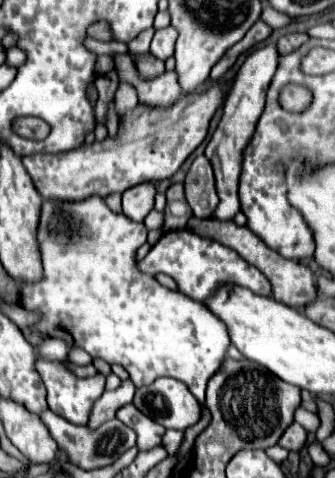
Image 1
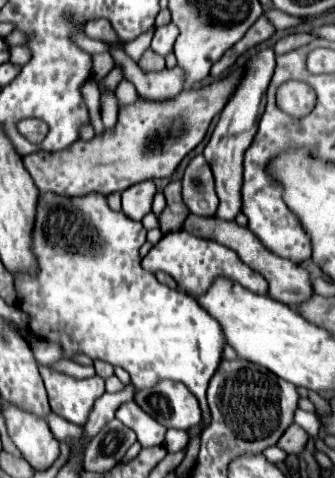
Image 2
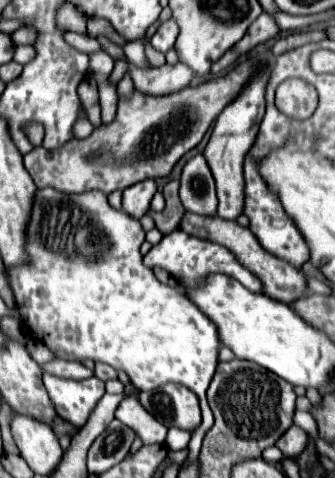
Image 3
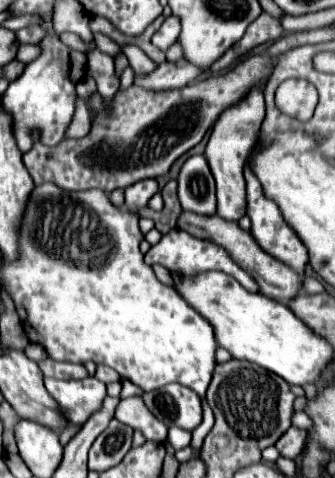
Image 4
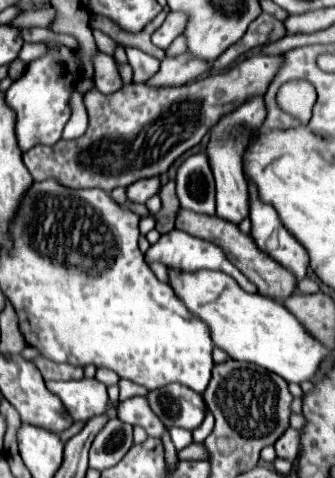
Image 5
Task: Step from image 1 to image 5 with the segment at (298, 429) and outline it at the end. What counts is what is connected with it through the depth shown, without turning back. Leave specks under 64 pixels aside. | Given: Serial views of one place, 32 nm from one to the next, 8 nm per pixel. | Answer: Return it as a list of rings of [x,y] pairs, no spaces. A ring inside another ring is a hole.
[[[288,428],[288,432],[284,432],[284,436],[280,436],[280,440],[276,440],[274,444],[276,454],[288,462],[296,462],[298,452],[300,452],[300,434],[294,428]]]

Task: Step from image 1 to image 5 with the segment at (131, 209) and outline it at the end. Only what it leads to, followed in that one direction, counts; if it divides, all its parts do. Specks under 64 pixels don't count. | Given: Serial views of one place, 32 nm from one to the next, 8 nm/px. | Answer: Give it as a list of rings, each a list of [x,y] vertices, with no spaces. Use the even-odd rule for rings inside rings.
[[[156,176],[154,178],[144,178],[144,180],[138,180],[136,184],[128,186],[128,198],[134,200],[134,202],[144,204],[158,190],[160,190],[160,178],[156,178]]]

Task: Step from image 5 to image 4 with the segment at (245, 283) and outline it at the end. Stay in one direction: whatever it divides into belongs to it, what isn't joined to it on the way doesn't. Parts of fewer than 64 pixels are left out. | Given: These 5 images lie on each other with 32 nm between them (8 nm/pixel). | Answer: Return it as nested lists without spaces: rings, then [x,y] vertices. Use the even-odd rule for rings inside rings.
[[[172,230],[168,234],[162,236],[162,240],[158,244],[154,244],[146,256],[144,256],[146,264],[152,266],[152,264],[162,264],[166,266],[170,272],[178,272],[178,274],[184,274],[184,276],[196,276],[200,272],[206,272],[206,270],[220,270],[224,274],[230,274],[234,276],[248,292],[258,292],[258,284],[238,266],[232,262],[232,258],[224,252],[224,248],[220,248],[218,244],[214,242],[208,242],[208,240],[200,240],[200,238],[194,238],[190,236],[188,232],[184,230]]]

